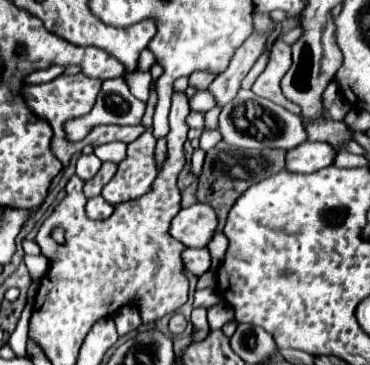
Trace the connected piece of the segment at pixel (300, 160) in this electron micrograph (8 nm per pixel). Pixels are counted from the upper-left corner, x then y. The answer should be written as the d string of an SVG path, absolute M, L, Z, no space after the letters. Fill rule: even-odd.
M302 142L298 148L288 150L286 168L290 172L316 172L334 162L336 148L330 148L326 142Z

